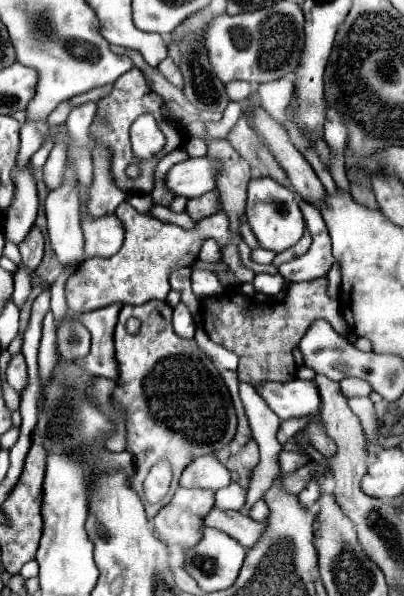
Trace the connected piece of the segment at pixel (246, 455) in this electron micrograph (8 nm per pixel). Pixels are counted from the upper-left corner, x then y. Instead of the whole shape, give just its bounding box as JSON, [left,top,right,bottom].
[227,440,259,486]

